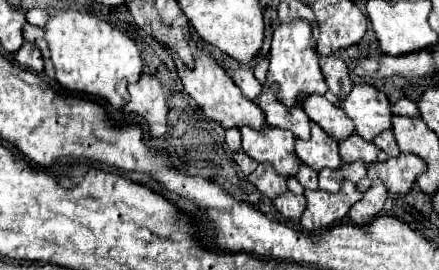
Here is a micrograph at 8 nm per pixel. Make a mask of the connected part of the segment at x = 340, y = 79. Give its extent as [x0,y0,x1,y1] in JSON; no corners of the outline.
[323,56,353,100]

